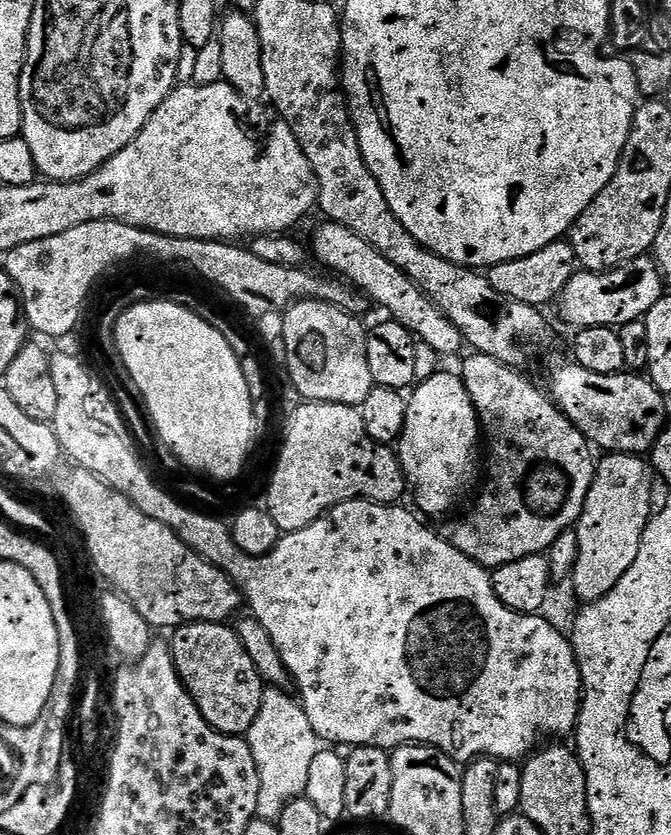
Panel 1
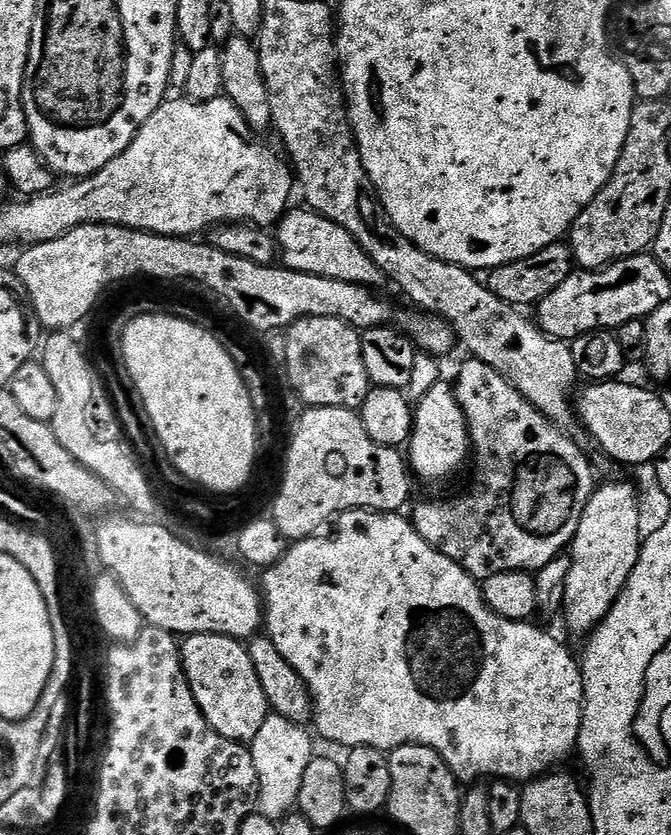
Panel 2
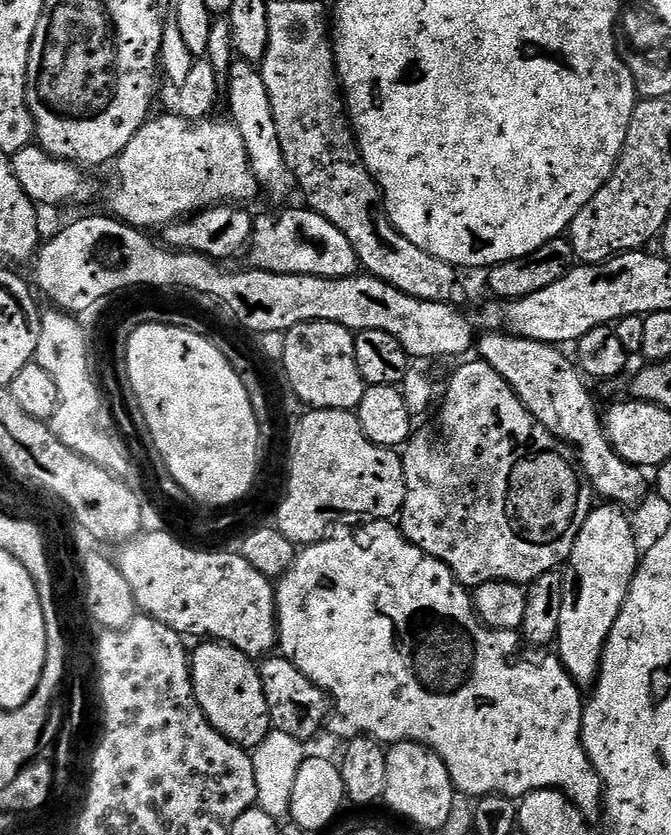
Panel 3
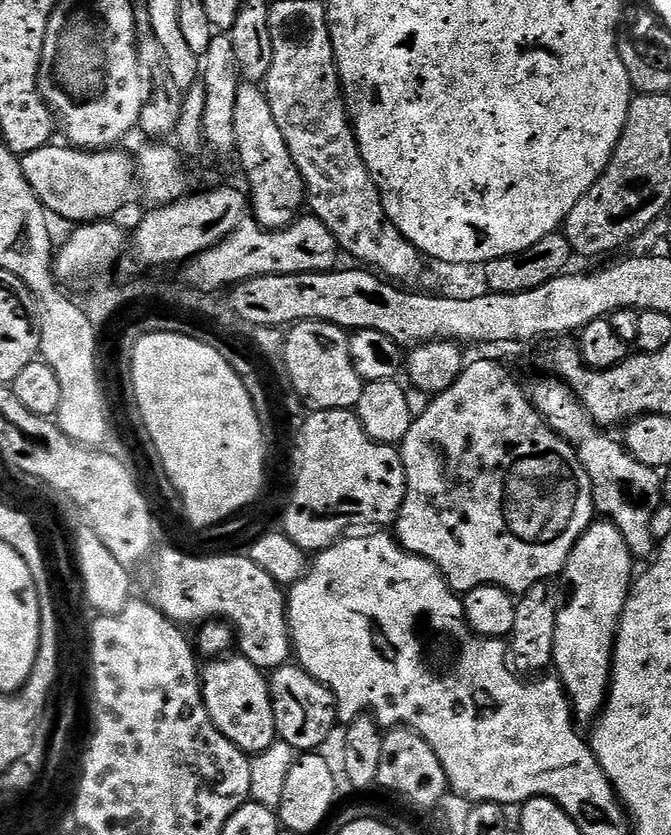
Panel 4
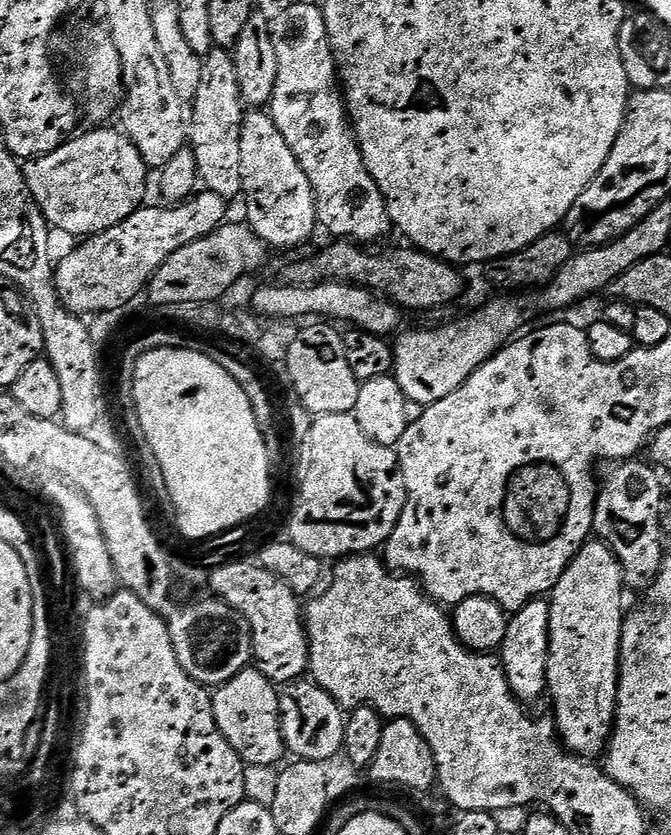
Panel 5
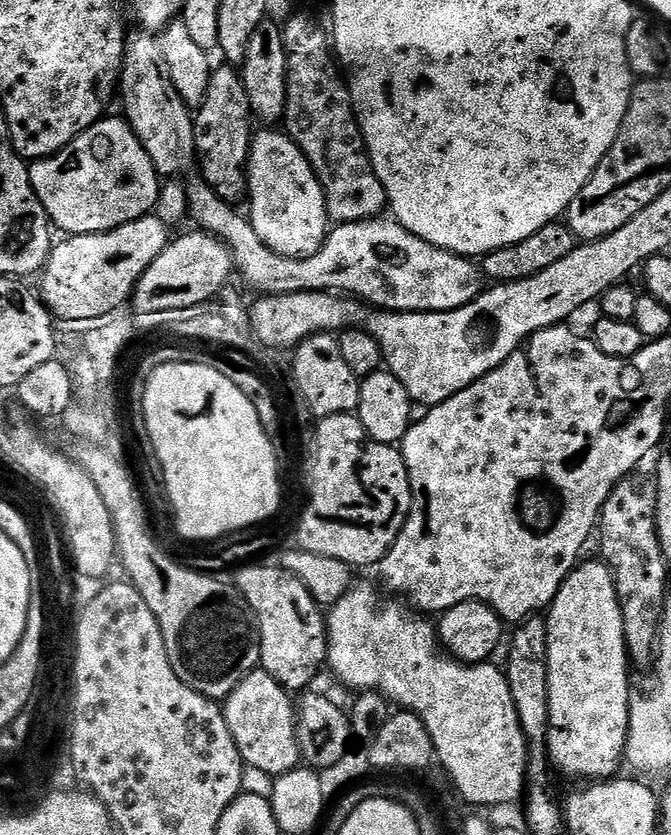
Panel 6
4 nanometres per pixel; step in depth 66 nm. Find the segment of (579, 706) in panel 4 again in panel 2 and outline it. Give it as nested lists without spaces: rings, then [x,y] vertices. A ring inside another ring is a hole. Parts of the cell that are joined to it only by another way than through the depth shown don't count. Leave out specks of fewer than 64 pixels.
[[[631,483],[628,484],[604,484],[593,491],[588,500],[586,510],[582,514],[582,522],[578,522],[576,536],[570,545],[570,574],[566,574],[566,590],[564,591],[564,620],[572,632],[584,632],[591,634],[610,614],[614,602],[624,593],[626,582],[634,570],[634,566],[640,557],[640,545],[642,537],[639,532],[639,498],[638,492]]]

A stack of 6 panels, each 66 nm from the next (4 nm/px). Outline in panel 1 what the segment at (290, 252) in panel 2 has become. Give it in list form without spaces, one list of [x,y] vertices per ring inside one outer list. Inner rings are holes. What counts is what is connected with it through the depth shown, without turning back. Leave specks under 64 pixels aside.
[[[323,223],[317,226],[316,233],[312,236],[312,244],[310,243],[315,263],[317,260],[337,272],[334,273],[337,277],[343,278],[349,285],[366,294],[373,305],[381,304],[388,308],[387,315],[406,326],[406,330],[410,330],[417,341],[423,347],[425,344],[430,351],[437,352],[440,356],[452,356],[459,348],[465,347],[464,335],[460,333],[458,326],[454,326],[454,322],[450,322],[450,318],[446,318],[446,314],[442,314],[438,306],[434,306],[430,297],[401,268],[378,254],[378,250],[374,250],[370,242],[358,238],[354,230],[346,230],[346,226],[341,224]]]

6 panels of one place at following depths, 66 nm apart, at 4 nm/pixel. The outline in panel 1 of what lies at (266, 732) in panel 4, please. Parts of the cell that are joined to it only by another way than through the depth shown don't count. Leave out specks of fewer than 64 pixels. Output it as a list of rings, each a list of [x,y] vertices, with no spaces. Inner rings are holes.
[[[183,623],[171,633],[170,647],[184,687],[192,693],[204,721],[218,732],[243,737],[258,718],[266,685],[261,680],[250,654],[227,623]]]

